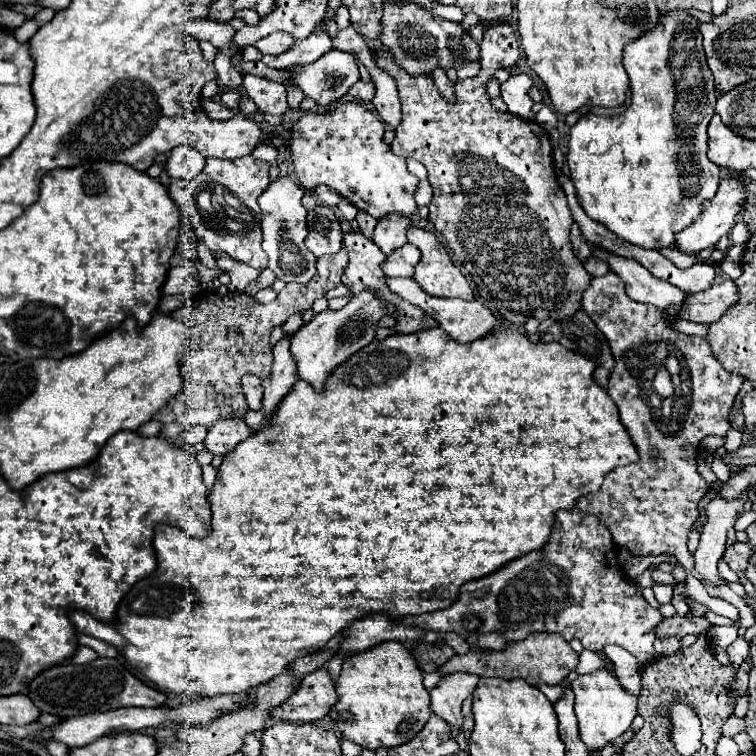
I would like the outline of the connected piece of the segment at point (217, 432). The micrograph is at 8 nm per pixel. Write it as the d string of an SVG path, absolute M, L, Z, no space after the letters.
M221 418L217 420L205 438L205 448L211 454L225 456L229 454L239 442L243 442L251 434L251 428L237 418Z

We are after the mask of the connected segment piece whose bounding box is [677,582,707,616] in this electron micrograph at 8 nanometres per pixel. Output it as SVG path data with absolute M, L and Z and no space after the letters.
M681 582L681 584L677 586L677 592L679 592L681 598L687 602L687 606L689 606L689 614L693 614L693 616L705 616L705 614L707 614L707 606L701 604L701 602L697 602L695 598L691 598L691 596L687 594L687 590L685 590L685 582Z

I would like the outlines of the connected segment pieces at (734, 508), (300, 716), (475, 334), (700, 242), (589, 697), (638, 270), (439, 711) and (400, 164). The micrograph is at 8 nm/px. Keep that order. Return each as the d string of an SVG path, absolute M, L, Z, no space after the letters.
M747 492L741 494L741 498L733 498L733 500L725 500L725 498L715 498L707 504L707 516L709 522L701 532L701 540L699 540L699 548L695 550L695 570L705 578L711 580L713 584L723 584L723 580L719 578L719 570L717 570L717 562L725 552L725 538L727 538L727 530L731 530L737 522L737 518L743 512L751 510L751 502L747 498Z
M315 670L303 678L297 692L283 706L273 710L273 722L317 722L329 714L333 702L337 702L333 678L327 670Z
M385 276L385 279L391 292L399 294L409 304L425 310L425 314L429 314L433 320L437 320L439 328L443 328L457 342L473 342L473 340L485 336L489 330L493 330L499 324L495 314L487 306L483 306L479 300L471 300L471 302L467 302L467 300L443 300L443 298L435 298L435 296L429 296L427 292L423 292L413 278L389 278Z
M735 171L727 172L727 176L719 182L717 194L703 204L701 216L699 216L689 228L685 228L685 230L681 230L681 232L677 234L677 250L683 252L683 254L697 254L697 252L701 252L703 248L715 246L717 240L719 240L721 236L729 234L729 230L735 226L737 216L739 216L739 212L741 212L745 200L747 200L747 191L745 190L745 184L741 182L741 174L739 172L735 174Z
M599 670L575 678L571 682L571 690L575 694L575 714L579 720L581 740L587 744L589 750L607 746L611 740L621 736L637 716L637 698L625 692L617 676L613 676L607 670Z
M595 248L593 254L601 256L603 260L609 262L611 270L625 282L627 296L631 300L653 304L653 306L657 306L661 310L673 308L675 314L681 312L681 306L683 306L687 294L683 290L679 290L677 286L653 276L649 270L645 270L643 266L639 266L633 260L619 258L615 254L607 254L601 248Z
M449 674L441 680L437 688L431 690L431 712L445 720L451 728L461 730L463 716L461 716L461 704L467 696L473 694L475 686L479 682L479 676L475 674Z
M341 102L333 112L301 114L287 142L301 188L315 190L319 184L327 184L377 220L395 212L407 218L413 216L417 212L413 192L419 178L413 176L405 160L395 156L389 144L383 142L383 132L385 124L359 102Z

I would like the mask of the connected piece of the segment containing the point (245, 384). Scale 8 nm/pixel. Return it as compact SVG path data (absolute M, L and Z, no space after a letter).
M247 374L241 378L241 388L247 398L247 404L251 410L261 410L261 398L263 398L263 386L261 380L253 374Z

